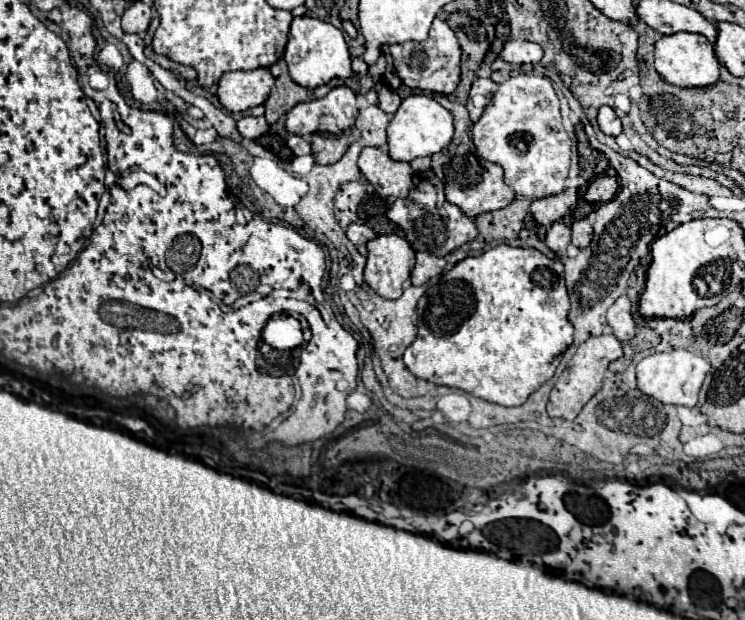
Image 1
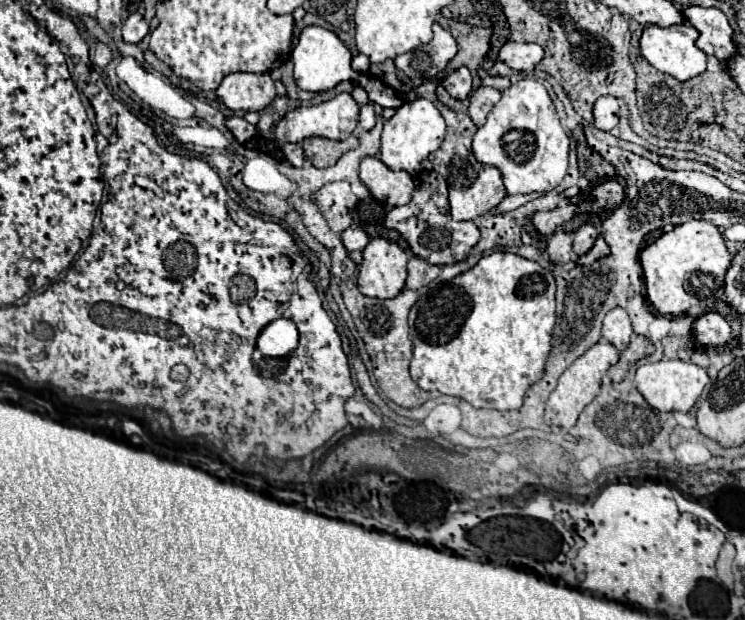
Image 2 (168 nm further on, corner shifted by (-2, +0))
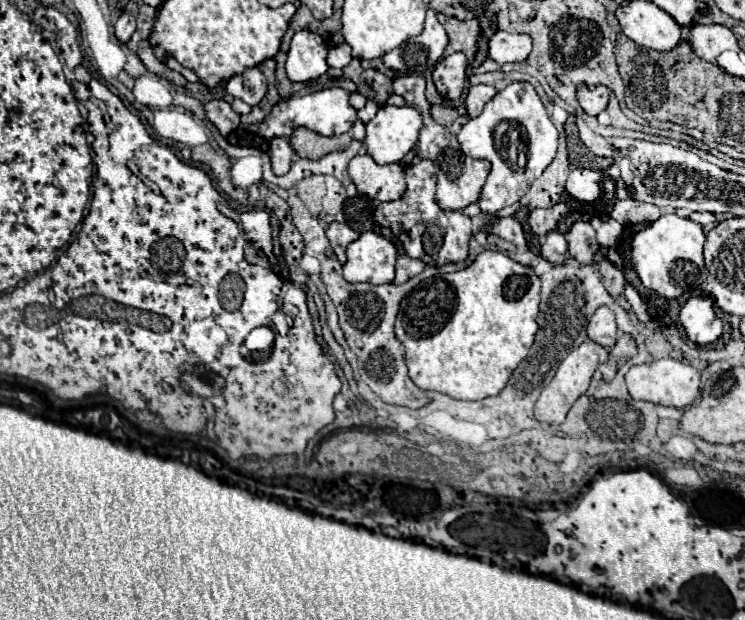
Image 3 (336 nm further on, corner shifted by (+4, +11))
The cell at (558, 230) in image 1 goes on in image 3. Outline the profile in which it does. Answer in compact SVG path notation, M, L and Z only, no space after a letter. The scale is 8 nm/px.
M556 230L550 232L544 240L542 240L542 258L550 264L562 264L566 260L566 252L568 252L568 242L564 240L564 236Z

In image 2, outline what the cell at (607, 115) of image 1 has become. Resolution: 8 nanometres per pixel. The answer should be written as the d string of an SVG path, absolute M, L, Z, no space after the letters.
M610 95L594 103L594 125L600 131L610 131L618 125L618 101Z

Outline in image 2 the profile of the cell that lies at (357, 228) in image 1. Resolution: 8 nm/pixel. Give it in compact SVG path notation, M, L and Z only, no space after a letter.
M356 225L348 227L348 229L342 233L342 243L344 243L344 247L346 247L348 253L350 253L350 257L352 257L356 263L362 261L362 251L364 251L364 247L366 247L368 241L370 241L368 233L366 233L364 229L356 227Z

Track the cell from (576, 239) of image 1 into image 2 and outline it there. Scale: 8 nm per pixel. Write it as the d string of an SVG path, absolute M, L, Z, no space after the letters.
M582 225L576 233L574 233L574 253L576 255L584 255L594 243L596 243L598 231L592 225Z

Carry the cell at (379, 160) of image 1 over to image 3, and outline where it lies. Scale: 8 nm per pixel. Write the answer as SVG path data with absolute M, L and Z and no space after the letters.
M368 154L350 160L348 176L360 194L378 202L398 200L406 188L404 168L400 164L380 166Z

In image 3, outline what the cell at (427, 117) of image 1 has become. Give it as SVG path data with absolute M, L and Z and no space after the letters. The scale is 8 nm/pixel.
M380 106L376 116L366 124L366 150L368 154L374 158L374 162L378 164L392 164L392 162L400 162L414 146L418 140L418 132L422 128L422 116L418 110L414 110L412 106Z

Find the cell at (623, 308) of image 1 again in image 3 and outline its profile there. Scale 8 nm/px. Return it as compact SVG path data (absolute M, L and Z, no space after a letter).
M606 306L598 308L586 326L586 334L592 342L596 342L604 348L612 348L616 344L616 336L618 336L618 328L616 328L612 310Z

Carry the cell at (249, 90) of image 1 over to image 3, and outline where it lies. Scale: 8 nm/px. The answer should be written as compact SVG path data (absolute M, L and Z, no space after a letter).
M250 68L232 80L226 82L226 90L234 96L244 100L250 106L256 106L266 94L266 78L258 68Z

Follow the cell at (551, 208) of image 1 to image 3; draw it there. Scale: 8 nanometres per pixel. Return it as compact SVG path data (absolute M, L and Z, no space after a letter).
M560 202L560 204L556 204L556 206L552 206L552 208L546 208L546 210L542 210L542 208L530 210L530 220L528 220L530 230L532 230L536 236L546 236L548 232L552 232L552 230L558 226L558 222L560 222L568 212L570 212L570 206L568 206L566 202Z

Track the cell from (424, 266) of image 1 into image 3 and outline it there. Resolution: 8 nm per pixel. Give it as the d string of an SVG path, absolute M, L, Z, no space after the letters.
M400 256L396 262L396 278L394 284L402 284L410 278L414 278L416 274L420 274L424 270L424 262L422 260L412 260L410 256Z

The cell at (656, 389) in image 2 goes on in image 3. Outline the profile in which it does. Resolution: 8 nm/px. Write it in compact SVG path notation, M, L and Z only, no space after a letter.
M674 358L654 360L642 366L632 366L626 374L626 386L634 400L646 400L662 406L674 406L678 410L690 406L700 392L700 372L690 364L684 364Z

